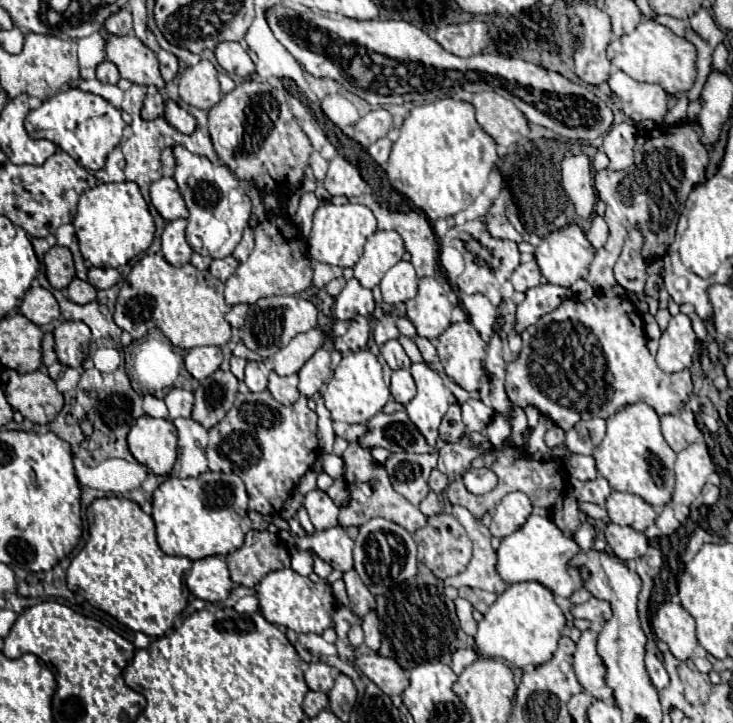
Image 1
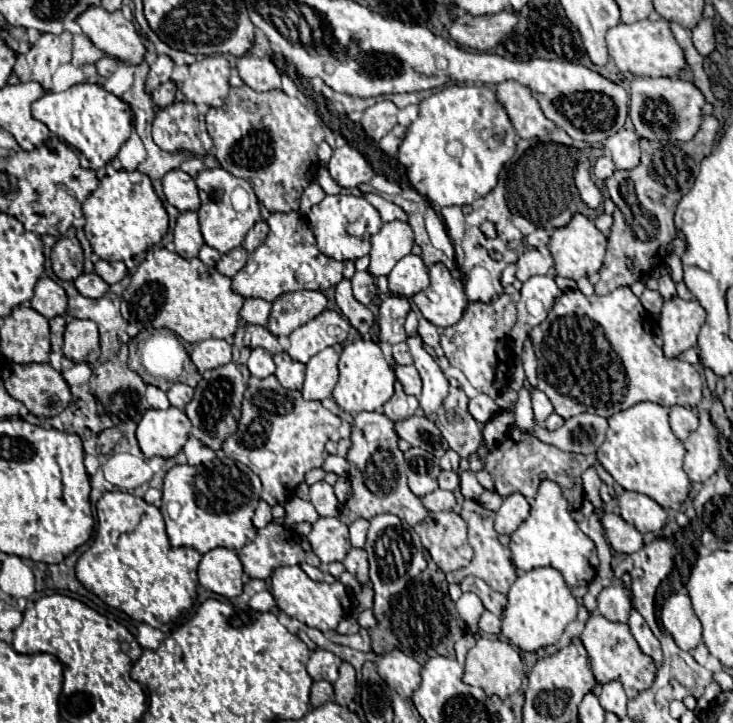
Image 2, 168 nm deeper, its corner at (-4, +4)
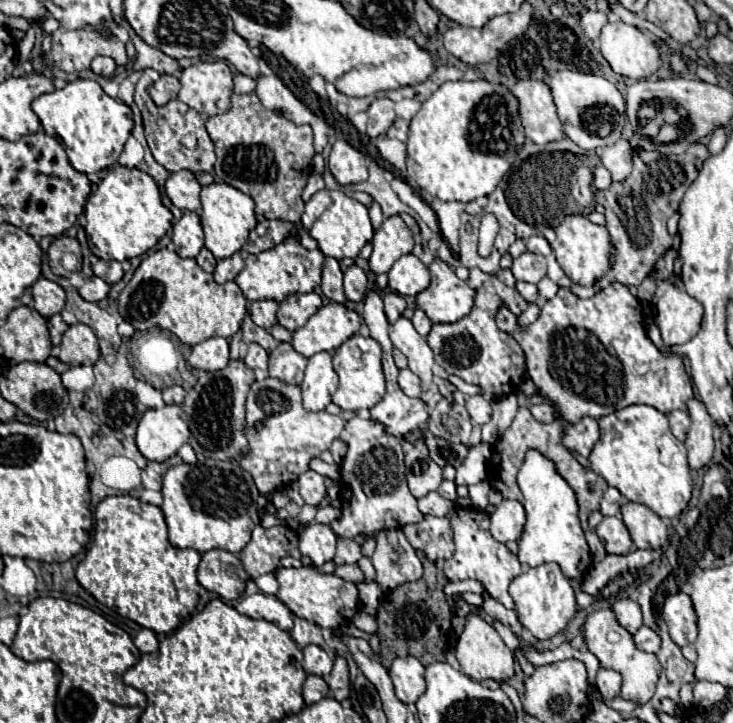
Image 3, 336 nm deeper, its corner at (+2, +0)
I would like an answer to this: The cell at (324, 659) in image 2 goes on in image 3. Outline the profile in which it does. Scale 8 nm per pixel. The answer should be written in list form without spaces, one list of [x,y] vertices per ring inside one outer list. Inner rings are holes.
[[[317,645],[303,647],[303,669],[307,675],[321,675],[323,679],[329,677],[333,669],[333,659]]]

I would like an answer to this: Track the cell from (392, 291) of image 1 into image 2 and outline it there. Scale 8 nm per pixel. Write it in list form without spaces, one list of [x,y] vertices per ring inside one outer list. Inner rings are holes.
[[[405,255],[389,273],[389,291],[399,297],[413,297],[429,285],[427,269],[417,255]]]

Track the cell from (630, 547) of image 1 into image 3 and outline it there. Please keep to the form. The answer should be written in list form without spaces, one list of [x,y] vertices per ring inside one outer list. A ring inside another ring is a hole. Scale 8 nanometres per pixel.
[[[605,517],[595,527],[595,533],[599,535],[599,539],[601,539],[607,553],[623,555],[623,553],[629,553],[631,547],[633,547],[629,531],[627,531],[625,523],[619,517]]]

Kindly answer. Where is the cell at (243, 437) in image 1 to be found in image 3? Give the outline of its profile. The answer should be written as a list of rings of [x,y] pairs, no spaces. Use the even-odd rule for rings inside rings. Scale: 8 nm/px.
[[[265,377],[255,381],[247,395],[245,435],[251,443],[251,451],[239,459],[239,465],[253,475],[257,489],[263,495],[269,495],[271,491],[297,481],[297,475],[309,469],[309,461],[327,451],[344,427],[343,419],[337,415],[327,411],[305,411],[301,405],[299,385],[287,385],[279,379]]]

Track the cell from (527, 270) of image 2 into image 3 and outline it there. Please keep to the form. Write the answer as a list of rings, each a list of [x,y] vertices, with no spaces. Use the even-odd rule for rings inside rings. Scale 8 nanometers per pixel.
[[[525,251],[517,259],[513,259],[511,271],[517,281],[539,283],[547,273],[547,261],[543,255],[535,255],[535,253]]]

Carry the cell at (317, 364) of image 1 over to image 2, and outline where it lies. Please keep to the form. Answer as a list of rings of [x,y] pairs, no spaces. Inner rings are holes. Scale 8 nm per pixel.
[[[327,347],[323,351],[319,351],[315,357],[311,357],[311,361],[307,363],[307,371],[305,371],[305,383],[303,383],[303,397],[305,399],[327,399],[331,397],[331,391],[337,383],[337,361],[339,355],[335,353],[333,347]]]

